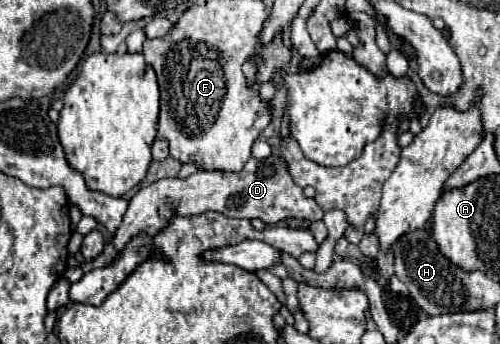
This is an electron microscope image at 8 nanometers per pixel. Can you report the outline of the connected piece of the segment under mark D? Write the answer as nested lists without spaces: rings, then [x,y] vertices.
[[[275,156],[257,160],[249,158],[245,168],[237,174],[229,172],[207,172],[199,170],[187,180],[181,178],[163,178],[153,182],[147,188],[141,188],[131,200],[129,208],[123,216],[123,224],[117,230],[115,236],[115,248],[117,252],[123,250],[123,246],[131,240],[131,236],[139,232],[147,232],[155,236],[161,232],[175,216],[195,216],[203,212],[221,212],[231,218],[259,218],[265,224],[277,224],[285,218],[301,218],[301,220],[321,220],[323,210],[317,206],[313,198],[307,198],[297,186],[287,170],[287,164]]]

